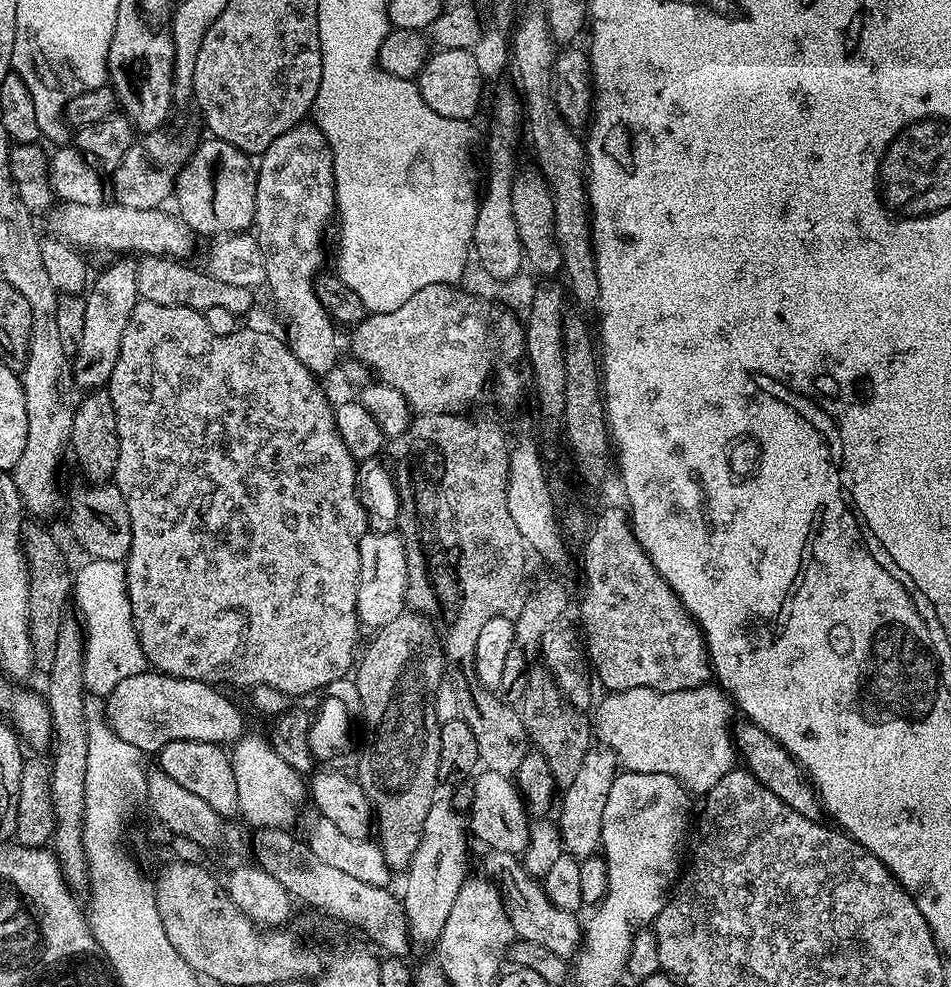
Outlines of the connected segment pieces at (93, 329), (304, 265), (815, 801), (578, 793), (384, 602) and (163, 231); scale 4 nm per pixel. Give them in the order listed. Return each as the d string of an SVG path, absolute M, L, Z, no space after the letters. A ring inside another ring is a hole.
M116 258L109 268L95 273L83 293L86 302L86 319L82 333L82 343L71 357L72 376L80 390L95 390L107 385L110 374L114 374L114 362L118 362L118 350L122 350L122 334L130 323L130 314L140 300L138 278L136 277L136 260Z
M315 123L295 124L286 130L286 134L278 134L278 138L274 138L274 142L270 142L268 149L258 157L256 205L252 223L262 258L266 258L266 292L272 295L277 310L288 323L288 349L296 355L298 362L302 362L302 366L317 374L330 371L340 356L340 348L336 345L337 325L316 293L316 277L325 267L324 239L328 236L328 227L331 224L333 227L335 216L336 179L330 146Z
M751 722L743 723L737 723L731 729L736 755L742 761L743 767L758 783L766 786L766 790L770 790L774 798L786 802L790 810L802 814L802 818L823 821L826 813L824 805L820 803L820 793L808 779L808 773L803 766L773 736L766 734L766 730Z
M603 746L593 747L586 754L586 758L582 758L582 767L578 769L578 774L574 774L574 782L570 782L570 786L563 789L562 799L558 804L560 837L567 855L583 858L597 853L600 848L602 814L606 810L606 798L610 795L610 786L614 786L617 774L616 755Z
M399 531L365 532L360 540L360 577L358 578L358 606L356 615L363 627L375 630L394 622L406 610L406 546Z
M105 202L98 206L78 206L77 204L57 203L48 209L46 219L53 237L64 240L77 250L102 248L112 254L147 254L169 258L188 258L196 248L196 233L182 222L175 211L164 212L163 207L150 210L130 210L115 202Z

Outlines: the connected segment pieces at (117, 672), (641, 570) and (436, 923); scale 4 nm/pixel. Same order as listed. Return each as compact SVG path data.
M88 558L85 561L74 572L74 608L76 604L75 611L84 630L82 682L85 693L96 698L107 698L118 682L149 671L150 665L136 637L124 564L119 560Z
M627 507L602 509L584 544L584 597L580 600L580 620L584 623L582 640L595 679L599 683L601 680L608 692L631 688L653 688L659 692L690 690L709 683L713 675L704 632L684 609L678 594L674 594L656 572L654 562L650 562L646 550L632 533Z
M443 802L433 804L422 826L418 850L408 863L408 881L404 884L404 896L402 895L404 917L408 920L408 939L413 945L432 946L440 939L442 926L446 926L446 918L450 918L454 898L458 898L458 890L462 890L469 875L468 840L470 841L470 829L465 813L460 813L458 809Z

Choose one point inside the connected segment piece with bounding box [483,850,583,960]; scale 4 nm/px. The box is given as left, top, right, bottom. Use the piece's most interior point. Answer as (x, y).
(535, 919)

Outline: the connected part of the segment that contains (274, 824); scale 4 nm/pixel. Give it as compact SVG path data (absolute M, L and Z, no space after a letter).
M245 734L231 745L234 782L238 785L239 819L257 828L288 828L296 820L300 803L306 800L306 780L292 769L260 736Z

